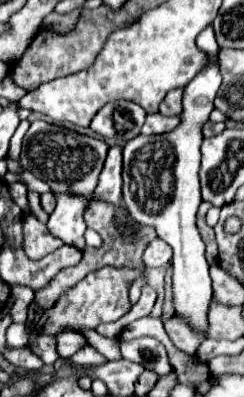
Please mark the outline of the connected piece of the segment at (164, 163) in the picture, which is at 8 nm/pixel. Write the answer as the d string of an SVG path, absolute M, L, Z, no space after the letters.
M206 28L196 38L200 50L211 57L210 66L202 70L186 88L184 88L184 110L182 110L182 134L160 134L160 136L136 136L124 146L124 204L132 218L140 224L154 226L158 238L168 242L174 248L174 310L178 316L188 320L188 324L204 332L206 312L212 298L212 284L208 276L208 262L204 256L204 242L196 228L196 210L202 202L200 198L200 182L198 182L198 168L200 168L200 142L202 134L200 128L208 120L208 114L214 110L214 98L222 84L220 66L217 62L220 48L216 44L212 28Z

